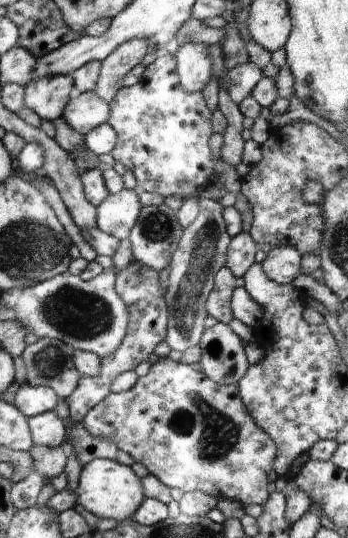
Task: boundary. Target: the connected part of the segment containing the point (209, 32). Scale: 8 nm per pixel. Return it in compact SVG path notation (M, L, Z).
M191 16L182 23L178 33L166 43L163 52L175 54L184 41L196 41L196 43L204 43L212 47L216 44L221 45L224 39L226 39L224 28L209 27Z

